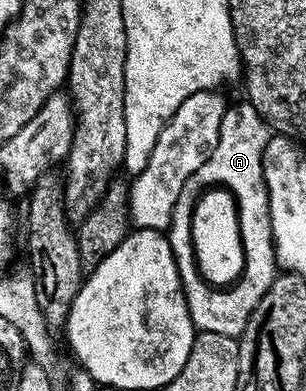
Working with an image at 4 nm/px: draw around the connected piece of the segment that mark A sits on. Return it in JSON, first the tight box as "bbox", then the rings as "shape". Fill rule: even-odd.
{"bbox":[167,100,279,338],"shape":[[[241,100],[238,106],[230,105],[221,117],[219,144],[215,144],[215,152],[211,152],[203,168],[194,172],[187,184],[183,184],[183,192],[179,192],[167,237],[177,261],[181,286],[185,289],[189,315],[198,331],[223,332],[223,336],[232,338],[240,336],[245,331],[251,312],[255,312],[255,304],[263,300],[263,292],[271,288],[273,279],[279,273],[277,257],[273,251],[269,189],[263,176],[263,152],[270,137],[269,123],[261,119],[257,109],[248,100]],[[205,182],[229,182],[229,186],[241,194],[239,206],[245,206],[245,246],[249,246],[249,274],[245,274],[245,282],[241,282],[237,290],[229,290],[229,294],[213,294],[213,290],[205,290],[205,286],[197,282],[197,274],[193,274],[193,258],[189,258],[189,198],[193,198],[193,194],[197,194]]]}

